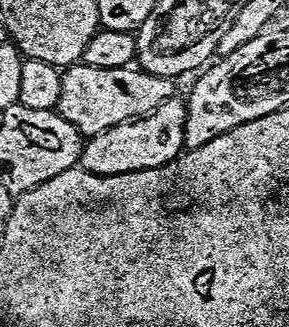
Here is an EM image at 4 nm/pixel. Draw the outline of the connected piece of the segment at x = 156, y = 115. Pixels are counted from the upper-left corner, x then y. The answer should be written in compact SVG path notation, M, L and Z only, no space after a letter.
M183 98L166 101L146 117L122 121L122 125L114 125L114 129L91 136L85 142L79 166L95 175L122 175L165 167L185 154L184 130L187 120L188 109Z

